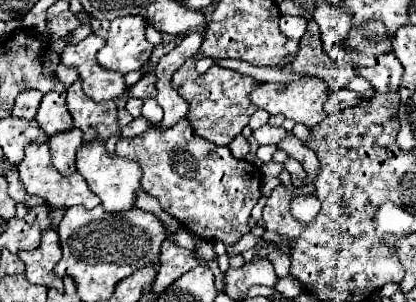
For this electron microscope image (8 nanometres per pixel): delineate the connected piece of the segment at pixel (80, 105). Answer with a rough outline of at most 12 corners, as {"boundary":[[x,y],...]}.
{"boundary":[[79,79],[67,89],[67,109],[85,141],[119,131],[117,105],[95,103]]}

